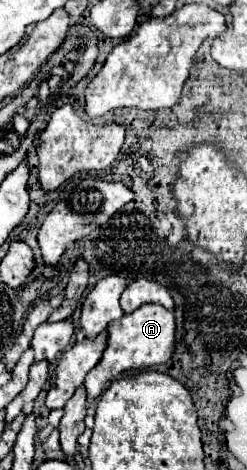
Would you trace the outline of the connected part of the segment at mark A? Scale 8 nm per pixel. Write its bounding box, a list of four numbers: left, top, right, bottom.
[84,304,174,400]

